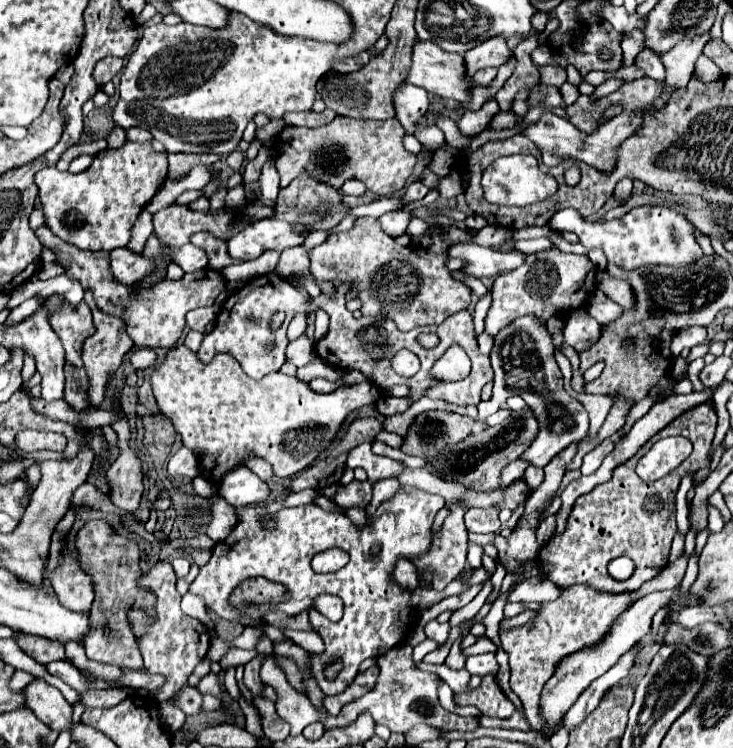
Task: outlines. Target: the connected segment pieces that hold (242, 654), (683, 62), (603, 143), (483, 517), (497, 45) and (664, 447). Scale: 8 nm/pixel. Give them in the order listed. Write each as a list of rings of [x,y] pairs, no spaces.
[[[230,648],[230,650],[226,650],[226,654],[224,654],[224,658],[220,660],[220,666],[222,668],[228,668],[228,666],[238,666],[238,664],[246,664],[246,662],[250,662],[252,658],[256,658],[258,656],[258,652],[256,650],[240,650],[240,648]]]
[[[704,34],[694,40],[680,42],[678,46],[674,46],[674,50],[670,50],[668,54],[662,56],[662,62],[666,66],[666,78],[664,78],[666,90],[682,88],[688,84],[688,80],[692,78],[692,72],[694,72],[694,62],[702,54],[702,48],[708,38],[710,38],[710,34]]]
[[[546,112],[546,114],[540,116],[540,120],[536,120],[532,124],[526,124],[520,130],[520,134],[526,136],[526,138],[530,138],[538,146],[538,150],[542,154],[542,162],[546,162],[548,166],[556,166],[556,164],[560,164],[560,162],[564,162],[564,160],[570,158],[570,160],[582,160],[586,164],[592,164],[598,170],[608,172],[610,168],[614,168],[614,162],[616,162],[614,148],[624,138],[628,138],[630,134],[634,134],[634,130],[638,126],[640,126],[640,114],[636,114],[636,112],[632,112],[632,114],[622,112],[622,114],[614,116],[612,120],[608,120],[606,124],[602,124],[594,134],[586,136],[578,128],[574,128],[568,120],[562,120],[560,116],[556,116],[552,112]]]
[[[470,508],[464,516],[464,524],[470,532],[498,532],[500,530],[500,520],[498,520],[498,510],[480,510],[480,508]]]
[[[502,38],[486,40],[486,42],[478,44],[476,48],[472,48],[470,52],[464,54],[466,76],[474,76],[474,72],[478,72],[478,68],[500,66],[502,62],[508,60],[508,56],[510,56],[510,48],[508,48],[506,40],[502,40]]]
[[[670,436],[658,440],[638,462],[636,474],[644,482],[660,480],[670,474],[690,456],[690,440],[684,436]]]

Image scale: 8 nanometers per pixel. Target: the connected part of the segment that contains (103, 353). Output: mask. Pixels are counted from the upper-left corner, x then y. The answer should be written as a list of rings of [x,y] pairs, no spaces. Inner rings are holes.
[[[90,292],[84,294],[84,302],[90,306],[92,310],[92,316],[94,316],[94,326],[96,326],[96,334],[92,334],[86,342],[84,342],[84,348],[82,348],[82,362],[84,362],[84,368],[86,368],[86,376],[90,378],[90,388],[88,388],[88,404],[92,408],[100,408],[100,404],[104,402],[106,398],[106,384],[110,382],[110,372],[116,372],[122,358],[134,348],[134,342],[130,340],[130,336],[126,334],[124,330],[124,322],[120,318],[114,318],[114,316],[106,316],[102,314],[98,308],[96,308],[96,302],[94,302],[94,296]]]

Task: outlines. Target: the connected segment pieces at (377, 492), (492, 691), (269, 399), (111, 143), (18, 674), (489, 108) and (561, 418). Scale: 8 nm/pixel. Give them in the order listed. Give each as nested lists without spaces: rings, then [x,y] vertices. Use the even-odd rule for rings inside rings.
[[[382,480],[382,482],[378,482],[378,484],[374,486],[374,498],[372,498],[370,504],[364,508],[364,510],[366,510],[366,516],[372,516],[374,510],[376,510],[382,502],[392,500],[398,488],[400,488],[398,480]]]
[[[494,676],[482,678],[480,688],[456,696],[456,704],[474,704],[476,708],[482,710],[482,714],[496,718],[510,718],[512,712],[516,710],[514,704],[506,700],[506,694],[494,682]]]
[[[186,346],[172,348],[166,354],[166,360],[154,370],[152,374],[152,392],[156,404],[164,416],[168,416],[182,436],[182,446],[196,450],[200,454],[200,474],[212,482],[214,486],[234,470],[242,466],[248,456],[262,458],[270,462],[274,472],[279,472],[280,478],[288,478],[298,474],[300,470],[308,468],[336,438],[340,432],[346,416],[362,406],[368,406],[380,398],[380,390],[374,384],[352,384],[352,386],[338,386],[330,394],[320,394],[310,388],[310,384],[298,380],[296,376],[272,372],[262,380],[252,380],[238,360],[228,352],[216,354],[210,364],[202,364],[196,358],[196,352],[190,352]]]
[[[114,126],[114,130],[108,136],[108,148],[120,148],[124,142],[126,142],[126,132],[122,128]]]
[[[16,670],[14,676],[12,676],[12,680],[10,680],[10,690],[22,690],[32,678],[34,678],[32,674],[26,674],[22,670]]]
[[[490,98],[488,102],[484,102],[484,106],[482,106],[478,112],[466,112],[466,114],[462,116],[462,120],[458,122],[460,132],[462,132],[464,136],[474,136],[476,132],[482,132],[482,130],[488,126],[492,114],[496,114],[498,110],[500,110],[500,108],[498,108],[498,102],[496,102],[494,98]]]
[[[522,316],[500,330],[500,334],[494,338],[490,362],[494,370],[494,392],[490,398],[494,402],[494,412],[500,408],[500,396],[518,394],[532,408],[540,424],[538,436],[532,440],[530,448],[520,456],[520,460],[542,468],[570,442],[580,442],[586,436],[588,414],[580,402],[562,388],[562,374],[554,360],[550,336],[534,316]]]

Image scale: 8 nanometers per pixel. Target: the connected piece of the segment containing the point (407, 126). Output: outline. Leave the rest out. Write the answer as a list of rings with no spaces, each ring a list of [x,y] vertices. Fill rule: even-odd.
[[[404,82],[394,90],[394,106],[396,106],[396,118],[400,120],[404,130],[412,134],[414,124],[428,110],[428,94],[424,88]]]

